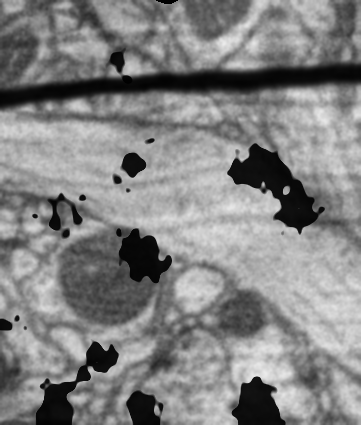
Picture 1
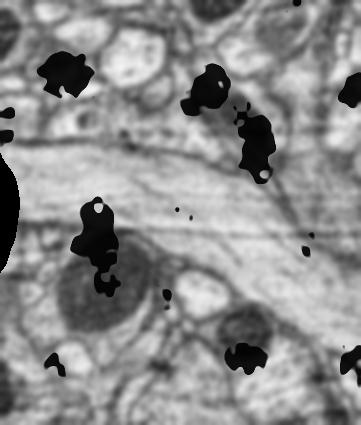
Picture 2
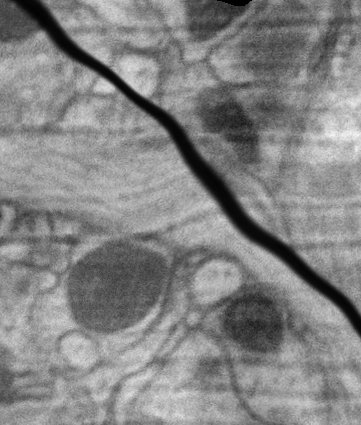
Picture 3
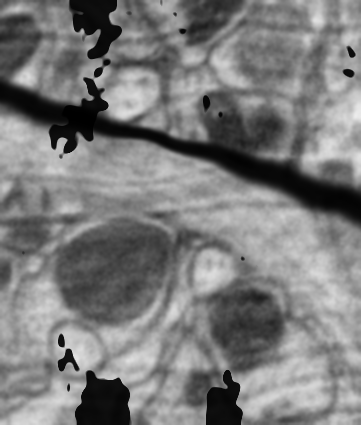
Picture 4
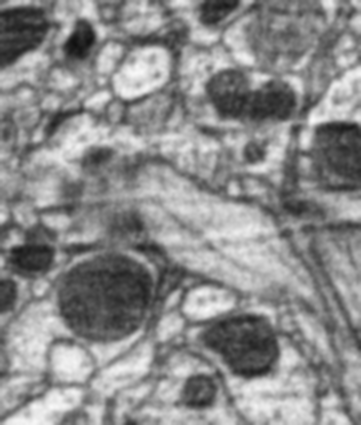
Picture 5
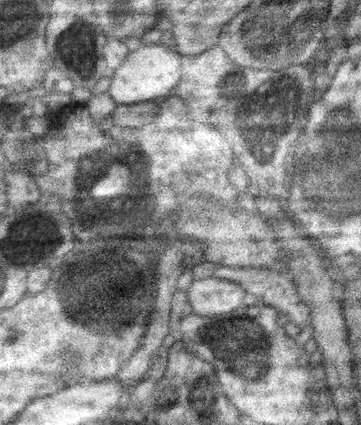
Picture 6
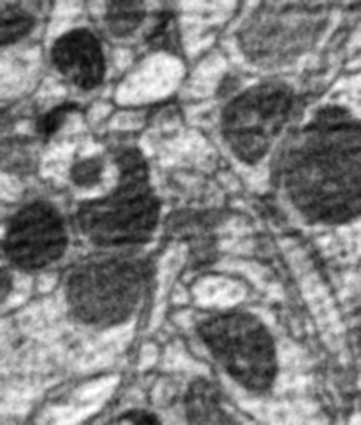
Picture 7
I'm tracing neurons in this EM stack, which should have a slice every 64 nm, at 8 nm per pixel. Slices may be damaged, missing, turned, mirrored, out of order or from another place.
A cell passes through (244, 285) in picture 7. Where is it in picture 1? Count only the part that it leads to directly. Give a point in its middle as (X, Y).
(195, 292)

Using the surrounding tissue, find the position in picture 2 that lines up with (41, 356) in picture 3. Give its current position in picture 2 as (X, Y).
(36, 367)

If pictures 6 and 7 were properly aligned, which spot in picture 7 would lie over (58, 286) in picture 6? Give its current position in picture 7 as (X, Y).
(63, 288)

